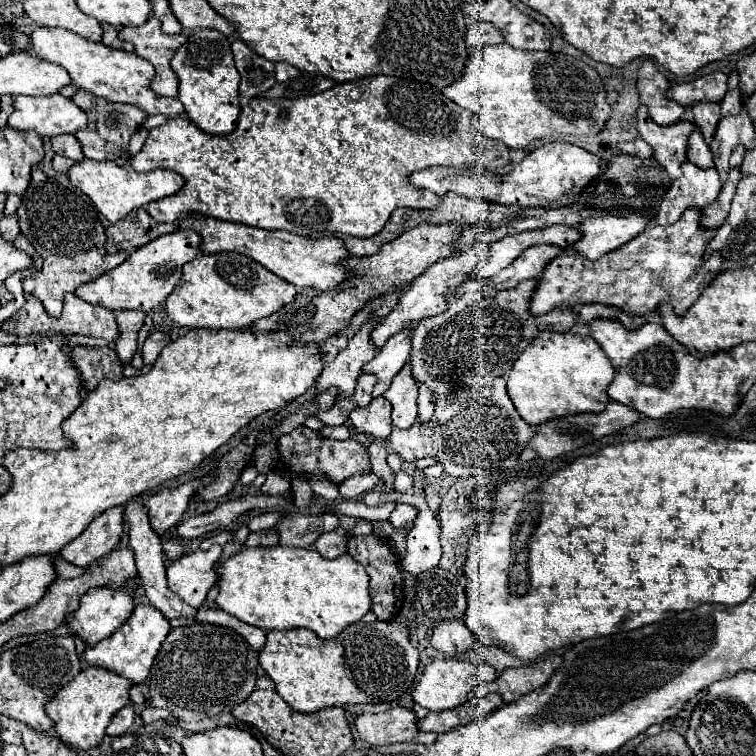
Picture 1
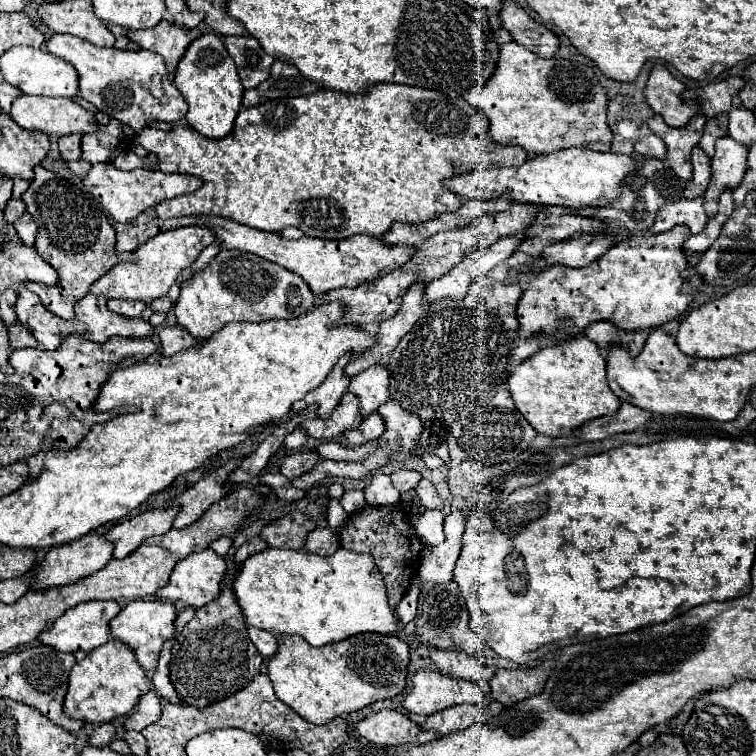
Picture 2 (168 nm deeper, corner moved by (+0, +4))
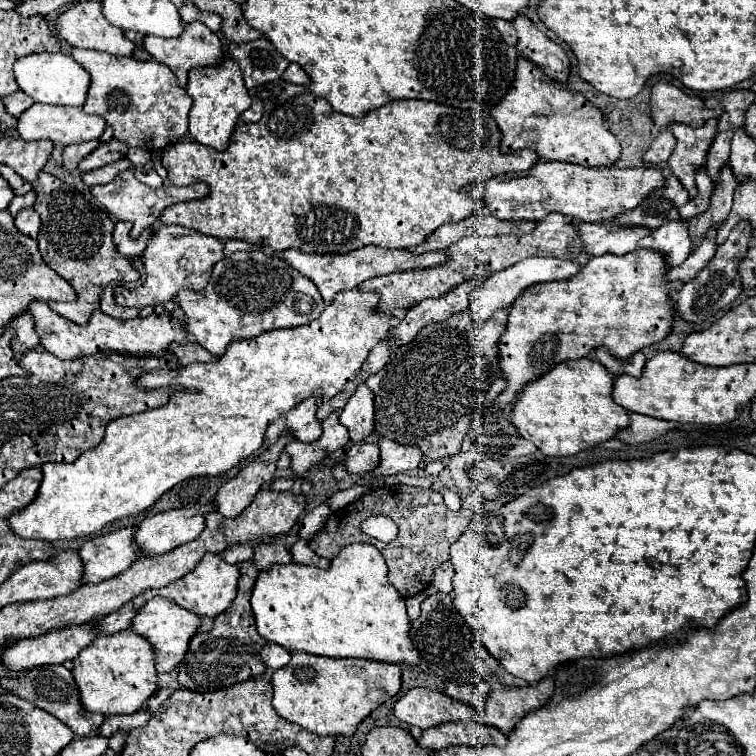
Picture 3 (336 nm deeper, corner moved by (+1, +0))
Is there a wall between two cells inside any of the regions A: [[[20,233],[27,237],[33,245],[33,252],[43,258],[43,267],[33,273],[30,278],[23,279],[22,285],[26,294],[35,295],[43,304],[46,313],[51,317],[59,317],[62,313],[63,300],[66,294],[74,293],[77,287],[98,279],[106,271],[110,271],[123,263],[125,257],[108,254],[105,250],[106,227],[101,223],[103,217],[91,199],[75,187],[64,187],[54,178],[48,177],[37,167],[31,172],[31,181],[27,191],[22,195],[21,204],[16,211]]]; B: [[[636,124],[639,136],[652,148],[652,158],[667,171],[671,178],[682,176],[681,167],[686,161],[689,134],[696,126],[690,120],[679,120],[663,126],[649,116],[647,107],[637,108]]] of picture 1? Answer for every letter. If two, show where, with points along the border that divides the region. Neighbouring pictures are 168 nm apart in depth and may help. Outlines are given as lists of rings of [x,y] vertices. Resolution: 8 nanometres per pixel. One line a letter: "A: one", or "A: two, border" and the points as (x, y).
A: one
B: one

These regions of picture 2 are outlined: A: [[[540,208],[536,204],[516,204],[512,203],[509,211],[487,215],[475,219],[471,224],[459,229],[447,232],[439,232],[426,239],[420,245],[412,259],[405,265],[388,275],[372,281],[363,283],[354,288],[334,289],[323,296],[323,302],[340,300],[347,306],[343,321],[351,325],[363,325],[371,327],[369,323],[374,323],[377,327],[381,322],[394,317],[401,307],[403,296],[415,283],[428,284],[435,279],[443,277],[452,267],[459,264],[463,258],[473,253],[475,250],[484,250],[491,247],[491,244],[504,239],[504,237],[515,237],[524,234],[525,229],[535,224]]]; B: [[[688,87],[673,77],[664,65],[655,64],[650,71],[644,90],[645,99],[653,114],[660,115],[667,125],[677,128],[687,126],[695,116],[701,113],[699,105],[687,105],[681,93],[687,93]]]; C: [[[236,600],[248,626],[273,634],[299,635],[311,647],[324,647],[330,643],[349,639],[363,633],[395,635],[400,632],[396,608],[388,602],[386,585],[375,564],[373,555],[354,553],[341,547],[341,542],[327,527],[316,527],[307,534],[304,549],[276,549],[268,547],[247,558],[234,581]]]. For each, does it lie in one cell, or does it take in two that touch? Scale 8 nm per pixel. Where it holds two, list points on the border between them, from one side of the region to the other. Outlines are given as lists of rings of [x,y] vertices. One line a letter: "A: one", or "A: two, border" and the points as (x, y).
A: one
B: one
C: two, border (341, 547), (327, 556), (303, 549)

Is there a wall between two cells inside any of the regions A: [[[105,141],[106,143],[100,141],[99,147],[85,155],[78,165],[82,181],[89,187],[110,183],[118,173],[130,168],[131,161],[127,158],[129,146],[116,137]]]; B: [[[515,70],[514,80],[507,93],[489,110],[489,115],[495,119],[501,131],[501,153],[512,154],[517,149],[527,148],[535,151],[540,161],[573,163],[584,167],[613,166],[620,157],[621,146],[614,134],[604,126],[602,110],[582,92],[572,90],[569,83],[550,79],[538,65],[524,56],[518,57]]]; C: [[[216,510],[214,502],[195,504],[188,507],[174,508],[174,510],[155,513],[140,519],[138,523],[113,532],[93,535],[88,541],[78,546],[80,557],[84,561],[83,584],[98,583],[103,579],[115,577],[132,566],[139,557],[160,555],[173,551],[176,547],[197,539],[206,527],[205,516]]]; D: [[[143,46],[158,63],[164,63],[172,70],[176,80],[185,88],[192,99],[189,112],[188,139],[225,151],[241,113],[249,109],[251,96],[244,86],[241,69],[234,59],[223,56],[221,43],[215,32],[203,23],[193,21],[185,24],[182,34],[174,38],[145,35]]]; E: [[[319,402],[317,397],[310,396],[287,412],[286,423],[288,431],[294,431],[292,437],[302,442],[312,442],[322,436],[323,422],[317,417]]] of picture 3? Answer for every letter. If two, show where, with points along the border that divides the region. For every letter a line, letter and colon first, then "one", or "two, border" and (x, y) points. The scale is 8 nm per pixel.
A: two, border (126, 157), (123, 156), (103, 166), (81, 173)
B: one
C: two, border (137, 523), (134, 536), (140, 556)
D: two, border (223, 56), (213, 64), (194, 67), (187, 74), (185, 87)
E: one

